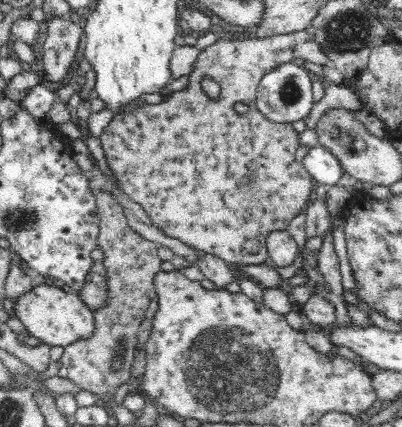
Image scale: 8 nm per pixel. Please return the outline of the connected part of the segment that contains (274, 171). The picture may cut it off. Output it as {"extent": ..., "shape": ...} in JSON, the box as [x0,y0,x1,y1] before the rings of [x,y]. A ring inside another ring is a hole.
{"extent":[100,29,331,265],"shape":[[[309,29],[299,32],[290,33],[289,35],[280,35],[276,37],[266,37],[263,40],[234,40],[228,42],[228,35],[223,36],[214,45],[202,50],[198,55],[198,61],[194,63],[194,71],[189,74],[189,84],[178,91],[172,92],[165,102],[157,105],[145,104],[140,109],[134,109],[128,113],[120,113],[114,115],[108,127],[101,135],[100,141],[104,149],[104,154],[113,172],[125,193],[134,203],[138,203],[156,223],[156,226],[168,237],[178,239],[189,247],[195,248],[198,253],[217,256],[228,264],[236,265],[263,265],[269,258],[267,251],[267,238],[275,232],[287,231],[294,217],[304,213],[310,204],[310,195],[312,189],[312,177],[303,166],[303,162],[296,160],[296,151],[300,147],[300,138],[298,131],[292,126],[292,122],[278,123],[270,121],[257,108],[256,98],[258,93],[258,85],[262,81],[262,77],[270,71],[274,71],[278,65],[292,61],[301,62],[303,60],[312,61],[312,63],[331,64],[327,55],[322,53],[317,41]],[[204,77],[212,77],[220,85],[220,93],[218,97],[212,98],[206,94],[206,91],[200,86],[200,82]],[[243,103],[246,105],[246,112],[240,113],[236,110],[236,105]]]}

